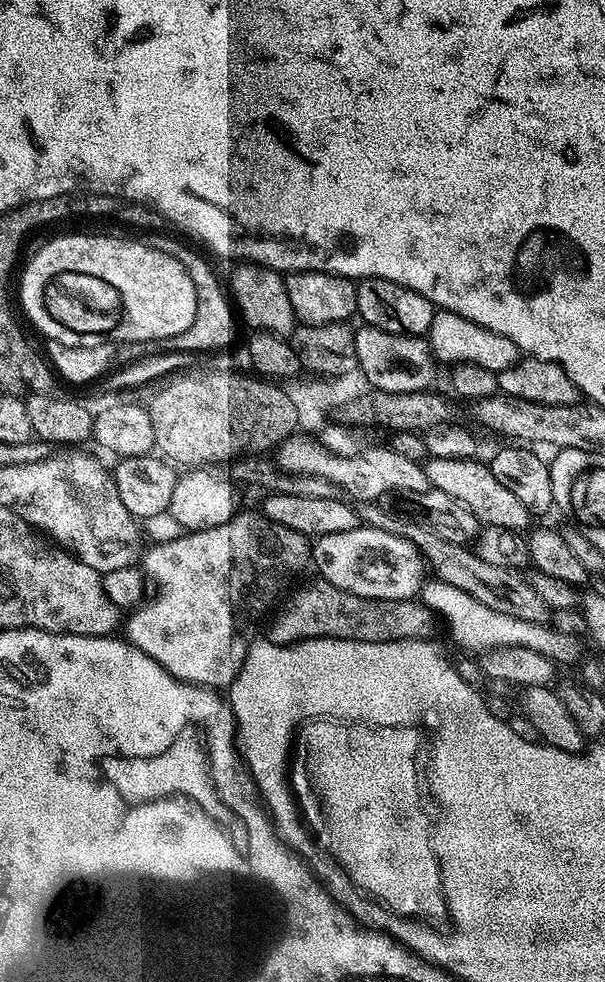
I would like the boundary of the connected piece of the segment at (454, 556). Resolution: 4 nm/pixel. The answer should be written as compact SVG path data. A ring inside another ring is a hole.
M380 506L369 507L372 509L369 510L368 516L366 512L367 523L373 528L381 528L398 538L410 541L424 557L424 563L435 579L470 594L470 598L482 602L482 606L490 606L490 610L498 610L502 614L510 614L538 625L543 625L549 619L550 608L544 605L543 598L520 577L520 574L502 566L490 566L490 562L484 562L471 547L463 548L460 545L463 543L455 539L447 540L446 537L439 536L420 524L411 524L408 520L387 516L382 509L376 507Z

